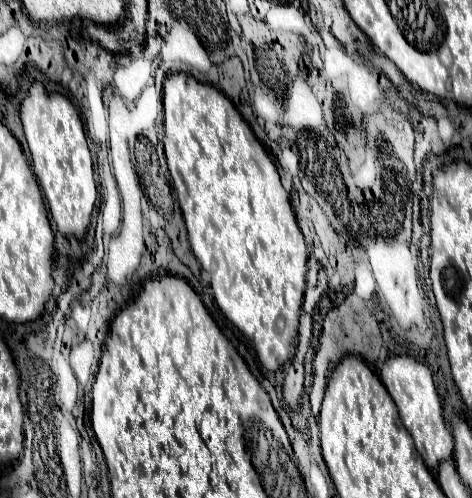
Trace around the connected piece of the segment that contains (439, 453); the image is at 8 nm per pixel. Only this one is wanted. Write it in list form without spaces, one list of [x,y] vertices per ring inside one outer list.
[[[394,355],[384,361],[384,365],[380,369],[380,379],[386,385],[388,393],[392,395],[392,399],[398,407],[400,419],[402,419],[404,427],[408,429],[408,433],[412,435],[414,445],[416,445],[418,453],[422,455],[424,463],[428,465],[428,469],[436,469],[436,465],[440,461],[450,459],[452,451],[454,451],[454,439],[444,425],[442,405],[440,405],[430,369],[410,355]]]

